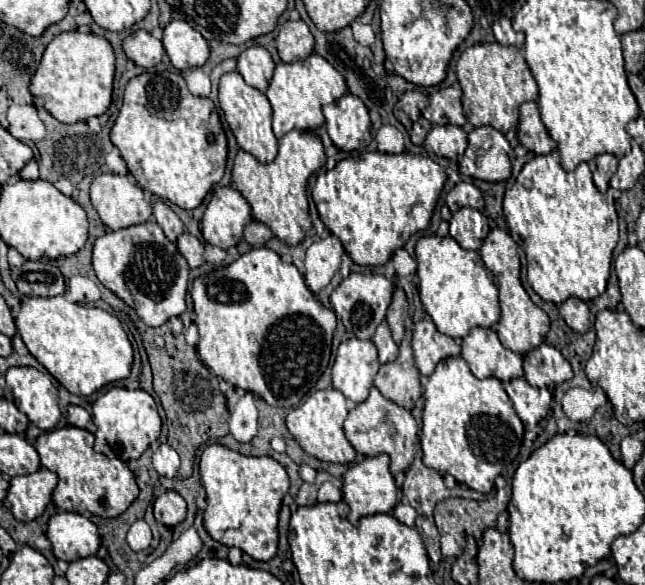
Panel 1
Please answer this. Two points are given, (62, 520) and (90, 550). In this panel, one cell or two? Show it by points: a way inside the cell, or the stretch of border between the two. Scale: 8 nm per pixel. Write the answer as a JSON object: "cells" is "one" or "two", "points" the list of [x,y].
{"cells":"one","points":[[62,521],[90,538]]}

